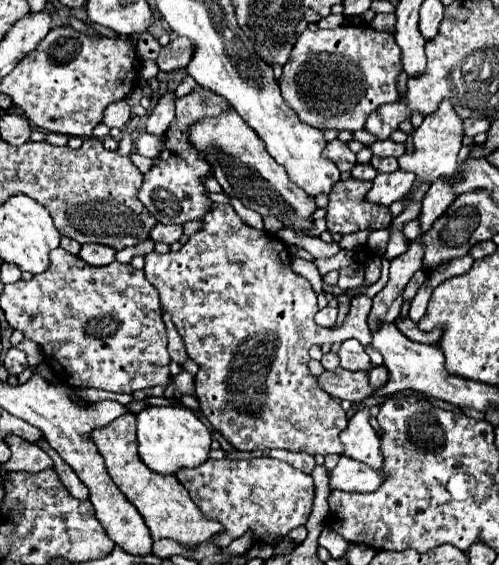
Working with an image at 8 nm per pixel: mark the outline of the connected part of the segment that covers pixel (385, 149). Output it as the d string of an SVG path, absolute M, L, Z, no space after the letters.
M378 140L370 148L372 148L374 156L394 156L394 158L400 158L404 154L404 144L398 144L398 142L392 142L392 140Z

